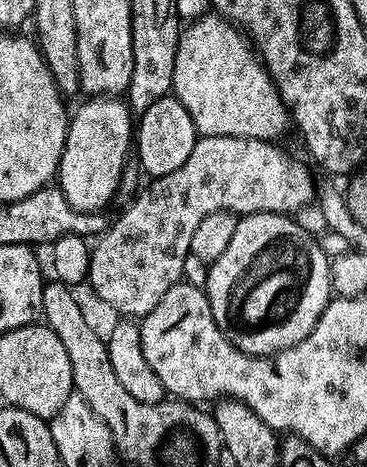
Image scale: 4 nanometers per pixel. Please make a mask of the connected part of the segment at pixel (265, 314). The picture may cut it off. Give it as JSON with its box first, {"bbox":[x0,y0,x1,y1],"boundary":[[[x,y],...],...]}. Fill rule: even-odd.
{"bbox":[204,213,332,358],"boundary":[[[281,213],[245,214],[224,255],[208,266],[204,288],[212,315],[227,339],[250,357],[271,358],[303,341],[332,299],[331,258],[294,220]]]}

